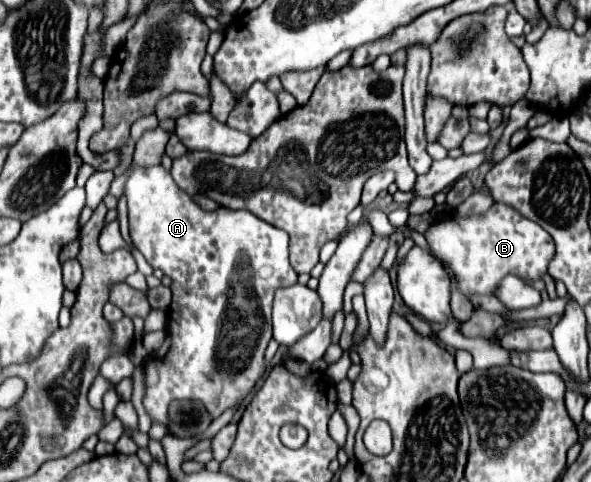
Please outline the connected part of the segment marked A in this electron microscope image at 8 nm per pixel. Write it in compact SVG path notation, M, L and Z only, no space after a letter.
M162 165L130 167L130 177L124 187L128 201L130 237L146 261L164 271L172 279L172 303L168 313L168 341L162 345L152 361L152 371L146 371L144 363L144 409L152 423L160 423L168 429L168 409L172 401L200 401L208 415L218 419L226 409L238 407L246 395L254 389L258 379L266 371L266 347L272 339L270 309L274 291L298 281L296 271L288 261L288 233L258 219L250 211L234 211L220 207L212 213L200 209L200 205L184 193Z

